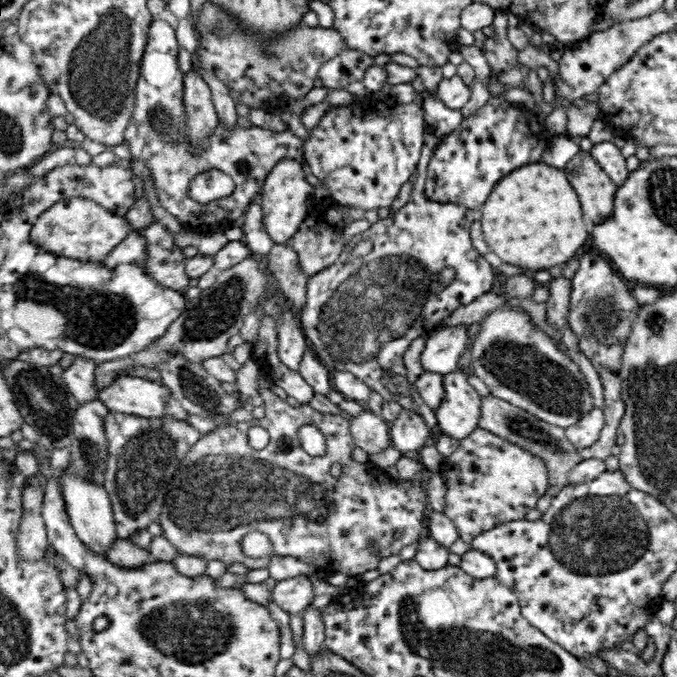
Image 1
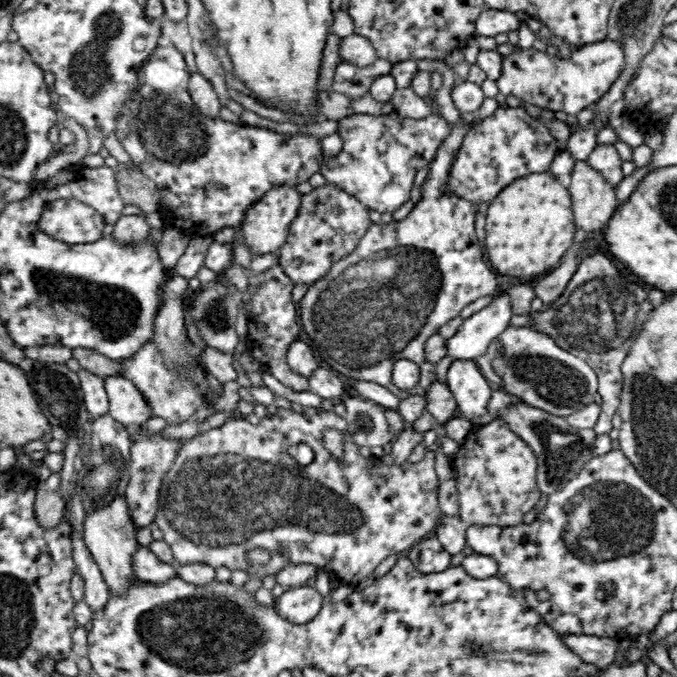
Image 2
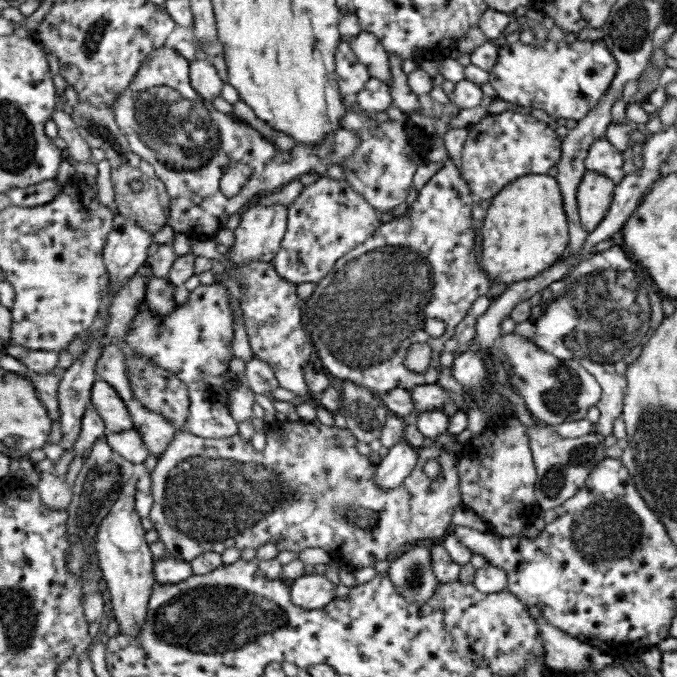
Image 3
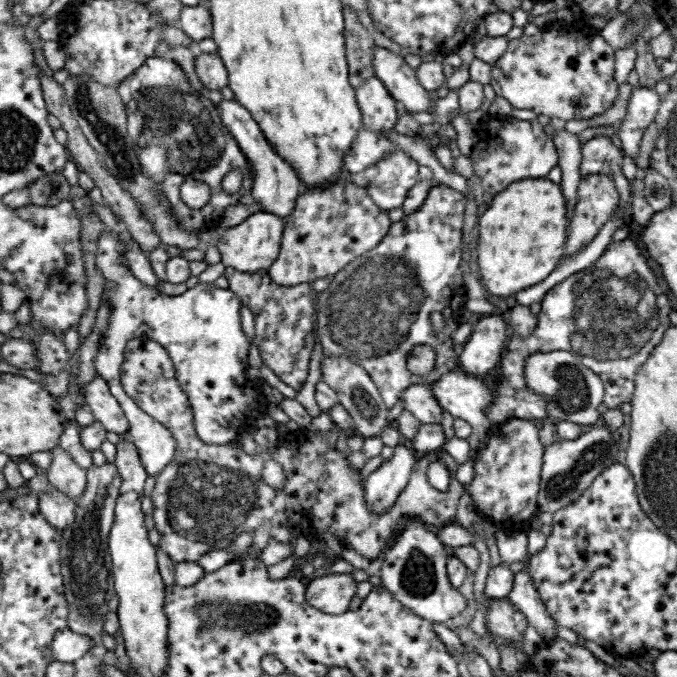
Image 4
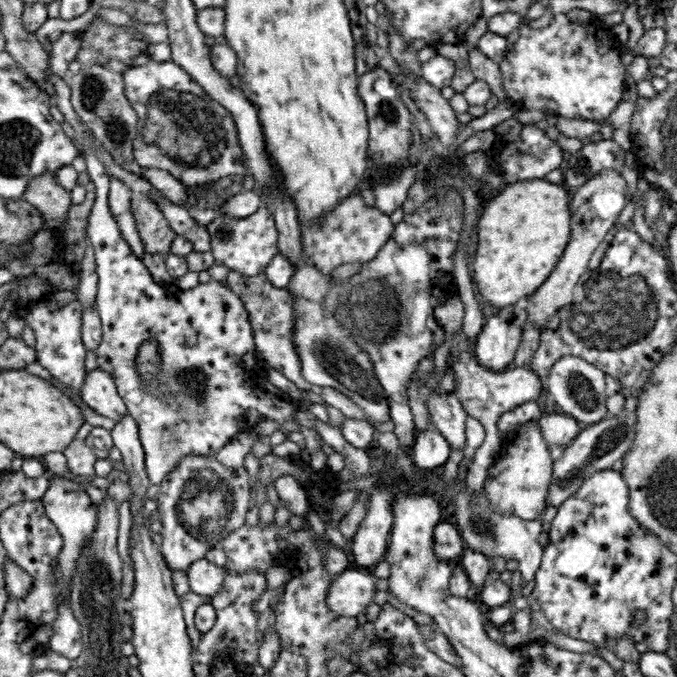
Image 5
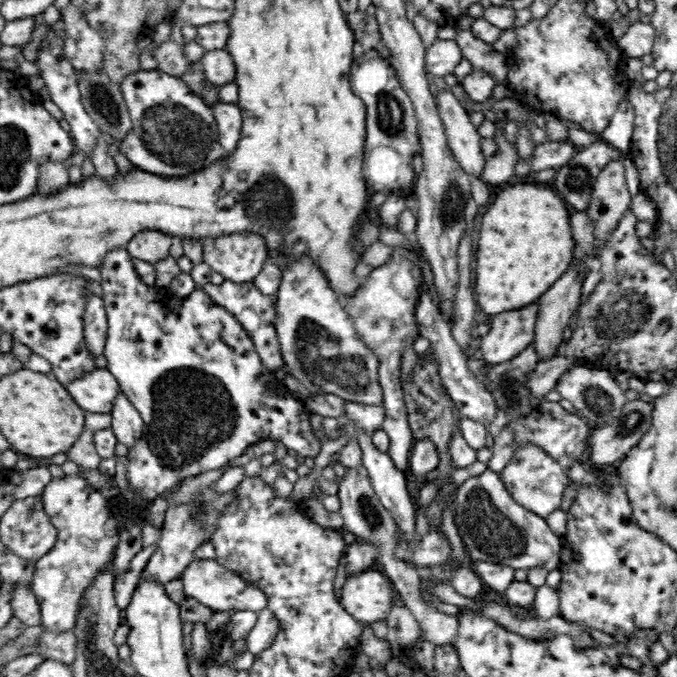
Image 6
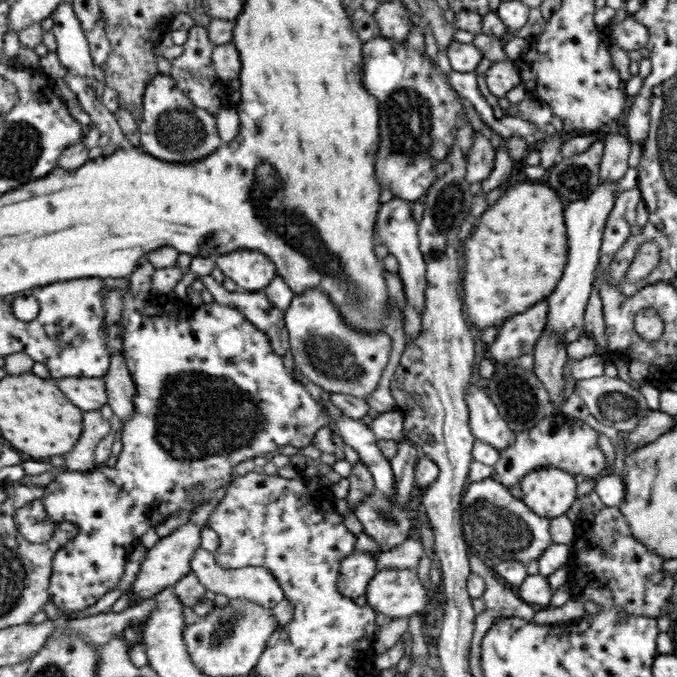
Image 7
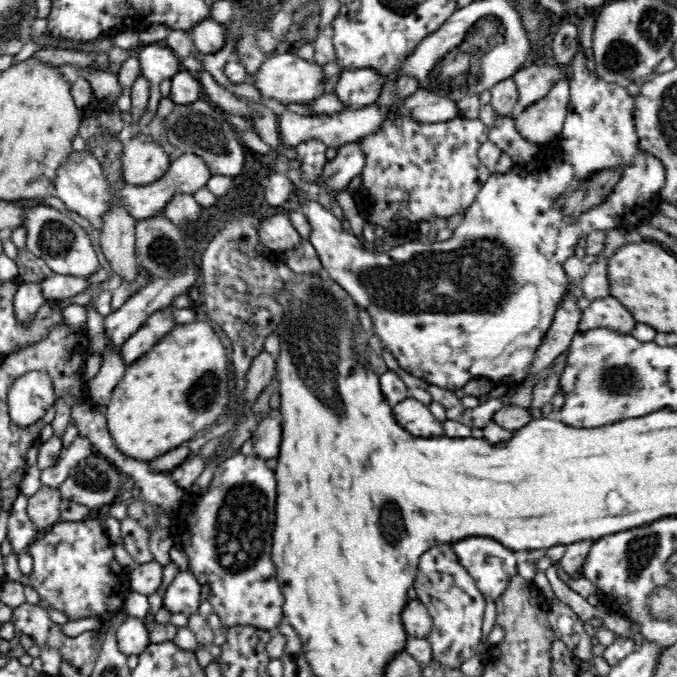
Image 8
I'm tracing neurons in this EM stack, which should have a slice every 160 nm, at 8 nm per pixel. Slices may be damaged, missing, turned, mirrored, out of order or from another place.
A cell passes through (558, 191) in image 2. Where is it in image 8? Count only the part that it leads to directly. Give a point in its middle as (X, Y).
(180, 386)

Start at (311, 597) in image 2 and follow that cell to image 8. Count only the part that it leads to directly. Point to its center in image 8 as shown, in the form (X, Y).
(288, 78)

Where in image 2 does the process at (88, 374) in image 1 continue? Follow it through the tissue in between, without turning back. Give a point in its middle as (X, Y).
(98, 402)

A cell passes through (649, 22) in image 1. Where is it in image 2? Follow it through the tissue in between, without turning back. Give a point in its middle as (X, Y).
(543, 81)

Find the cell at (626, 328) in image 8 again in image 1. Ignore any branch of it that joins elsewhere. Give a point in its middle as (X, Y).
(136, 396)

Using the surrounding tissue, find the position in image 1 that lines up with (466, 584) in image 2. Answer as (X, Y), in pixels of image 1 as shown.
(472, 586)

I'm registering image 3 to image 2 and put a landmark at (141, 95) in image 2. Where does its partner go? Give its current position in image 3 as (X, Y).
(140, 91)

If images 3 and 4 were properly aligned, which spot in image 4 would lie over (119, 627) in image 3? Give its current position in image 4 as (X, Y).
(119, 627)

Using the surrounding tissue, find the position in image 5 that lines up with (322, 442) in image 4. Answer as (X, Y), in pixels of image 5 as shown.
(323, 441)

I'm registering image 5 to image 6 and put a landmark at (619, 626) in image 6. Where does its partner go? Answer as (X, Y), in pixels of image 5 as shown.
(599, 625)

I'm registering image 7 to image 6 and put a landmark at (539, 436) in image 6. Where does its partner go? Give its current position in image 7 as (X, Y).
(541, 442)

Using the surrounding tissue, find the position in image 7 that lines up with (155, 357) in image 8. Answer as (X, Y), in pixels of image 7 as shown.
(526, 297)

